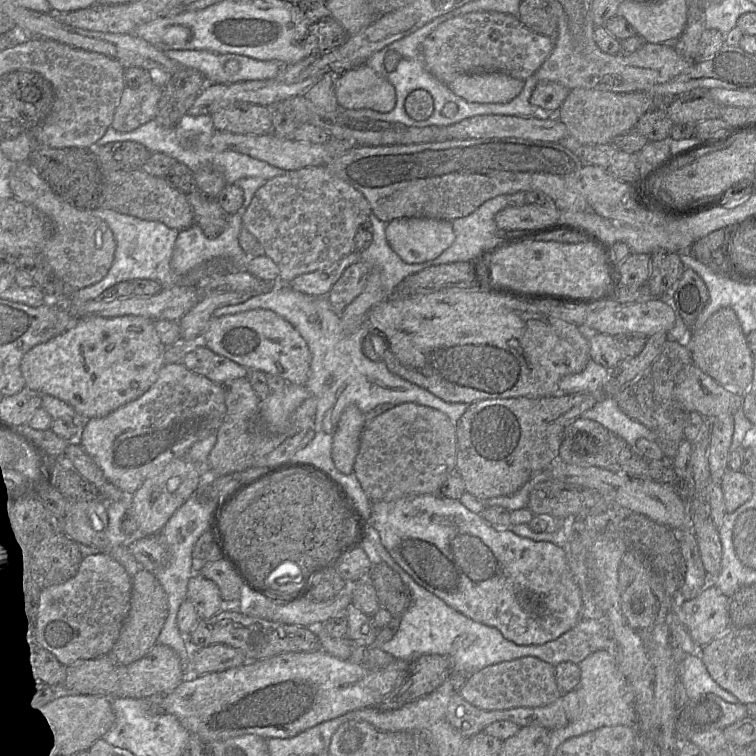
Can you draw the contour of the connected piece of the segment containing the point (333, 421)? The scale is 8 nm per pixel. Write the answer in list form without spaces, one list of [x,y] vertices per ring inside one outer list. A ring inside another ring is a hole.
[[[292,290],[272,291],[267,294],[252,297],[239,304],[220,307],[214,311],[213,317],[218,318],[255,309],[271,310],[287,320],[300,333],[309,347],[311,352],[311,365],[306,387],[310,393],[309,398],[314,398],[316,400],[315,433],[321,428],[323,428],[326,433],[331,431],[335,432],[342,413],[350,405],[357,406],[362,413],[365,414],[366,422],[382,414],[384,408],[378,406],[386,403],[393,403],[396,405],[402,403],[415,403],[427,406],[444,413],[453,422],[457,422],[470,405],[466,403],[445,402],[430,393],[428,390],[393,374],[389,371],[383,361],[370,360],[363,353],[363,341],[368,335],[368,327],[364,323],[357,332],[346,335],[343,329],[341,316],[335,311],[327,296],[314,297],[301,292],[294,292]]]

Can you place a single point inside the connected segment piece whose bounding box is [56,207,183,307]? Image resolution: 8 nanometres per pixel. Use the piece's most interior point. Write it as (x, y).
(144, 248)

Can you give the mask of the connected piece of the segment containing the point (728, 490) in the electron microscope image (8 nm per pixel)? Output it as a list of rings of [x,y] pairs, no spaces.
[[[728,469],[721,478],[720,485],[724,495],[727,513],[734,512],[741,505],[751,499],[754,481],[741,471]]]

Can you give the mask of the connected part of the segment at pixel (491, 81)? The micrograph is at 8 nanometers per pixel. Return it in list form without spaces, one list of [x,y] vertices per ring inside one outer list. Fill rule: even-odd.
[[[500,72],[462,74],[448,87],[468,102],[507,103],[520,94],[523,81]]]

